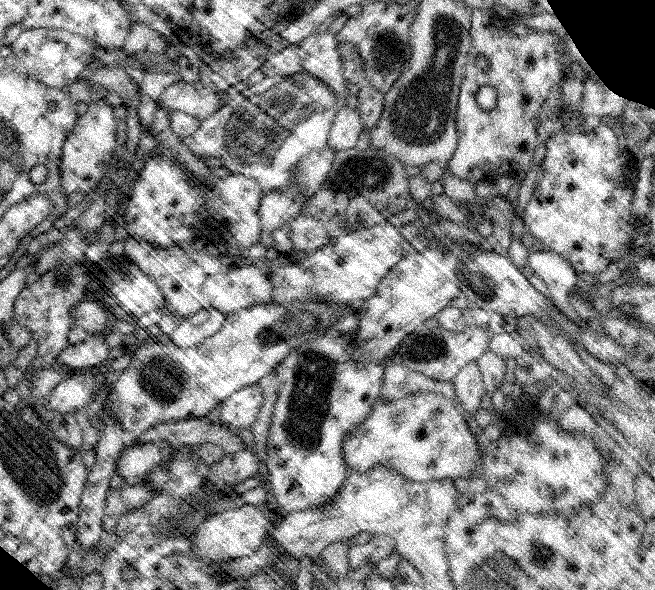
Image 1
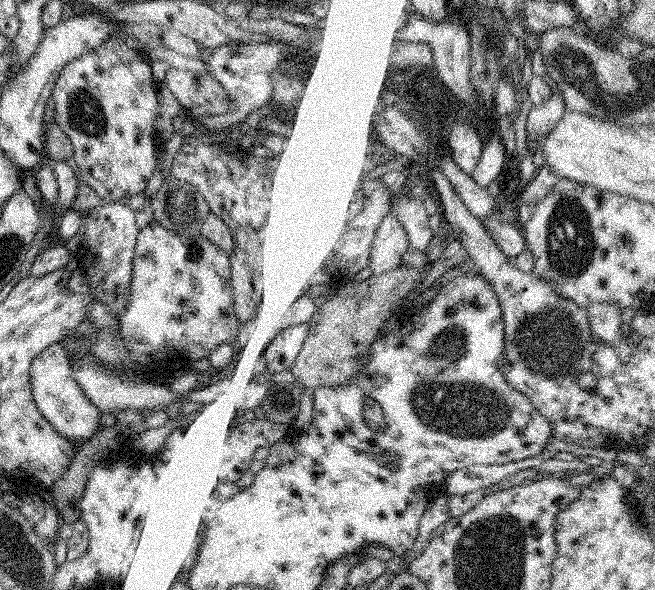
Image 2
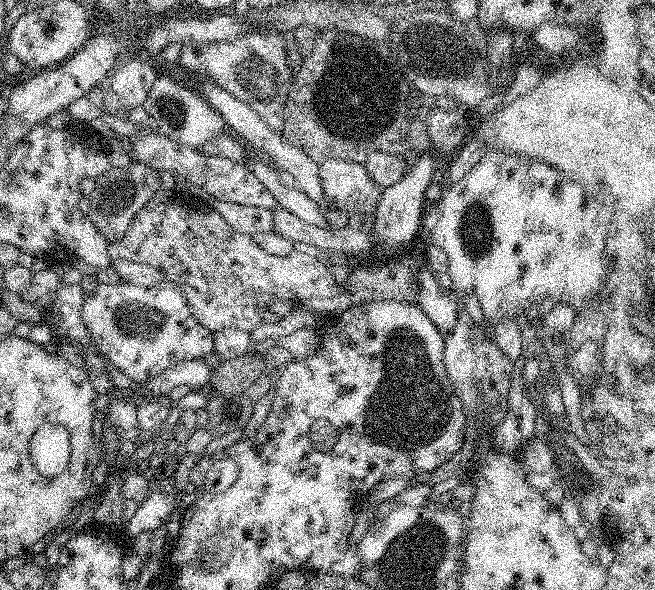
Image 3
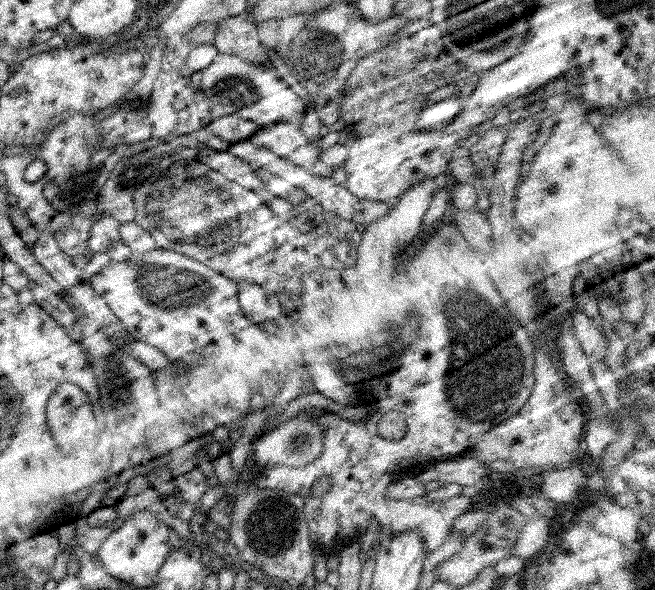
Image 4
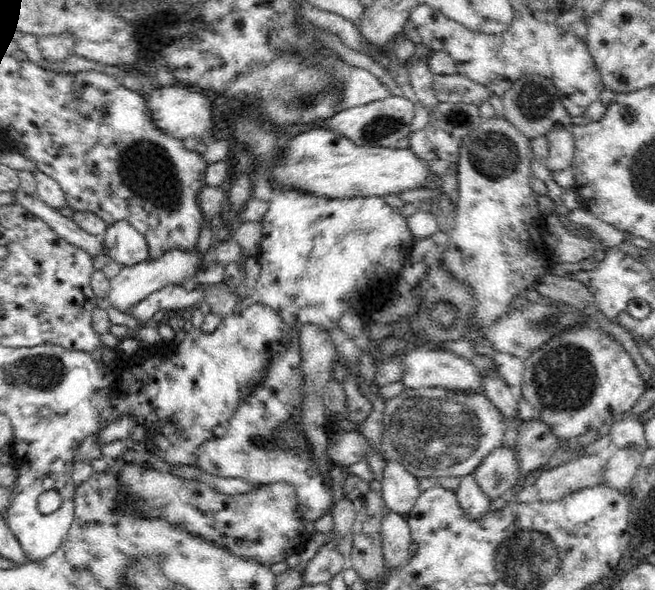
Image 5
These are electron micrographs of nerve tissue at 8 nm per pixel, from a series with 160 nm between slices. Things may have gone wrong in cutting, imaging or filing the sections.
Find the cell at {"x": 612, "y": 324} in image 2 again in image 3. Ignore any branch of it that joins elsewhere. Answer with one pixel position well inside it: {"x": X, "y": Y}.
{"x": 508, "y": 339}

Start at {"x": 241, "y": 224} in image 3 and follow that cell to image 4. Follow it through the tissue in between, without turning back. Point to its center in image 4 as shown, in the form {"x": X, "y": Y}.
{"x": 225, "y": 164}

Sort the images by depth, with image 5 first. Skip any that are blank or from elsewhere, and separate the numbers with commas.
5, 1, 4, 3, 2

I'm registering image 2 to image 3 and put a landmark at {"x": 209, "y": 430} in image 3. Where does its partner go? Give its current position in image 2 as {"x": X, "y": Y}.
{"x": 263, "y": 409}

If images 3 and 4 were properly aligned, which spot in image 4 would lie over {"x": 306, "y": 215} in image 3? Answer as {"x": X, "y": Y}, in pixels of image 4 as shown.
{"x": 331, "y": 185}

